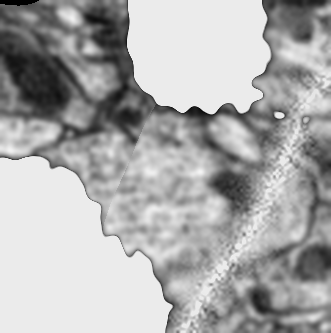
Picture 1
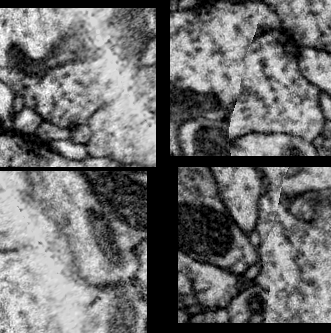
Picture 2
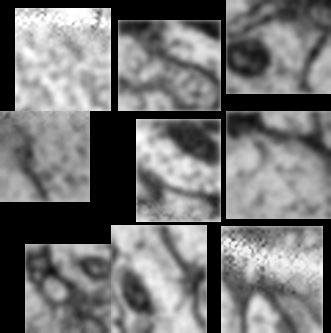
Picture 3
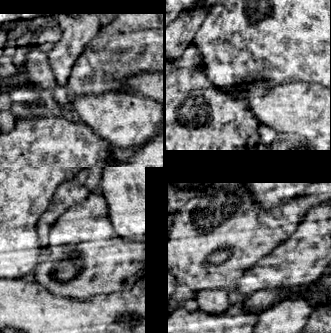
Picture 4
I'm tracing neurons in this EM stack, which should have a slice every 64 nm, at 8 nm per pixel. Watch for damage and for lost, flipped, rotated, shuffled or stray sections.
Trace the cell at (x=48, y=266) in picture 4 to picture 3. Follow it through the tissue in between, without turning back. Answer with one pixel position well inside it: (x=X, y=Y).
(x=262, y=68)

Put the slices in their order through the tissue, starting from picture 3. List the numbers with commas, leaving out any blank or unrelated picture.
3, 4, 1, 2

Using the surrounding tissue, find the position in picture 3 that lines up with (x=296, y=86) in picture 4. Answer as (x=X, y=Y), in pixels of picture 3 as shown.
(x=31, y=184)

